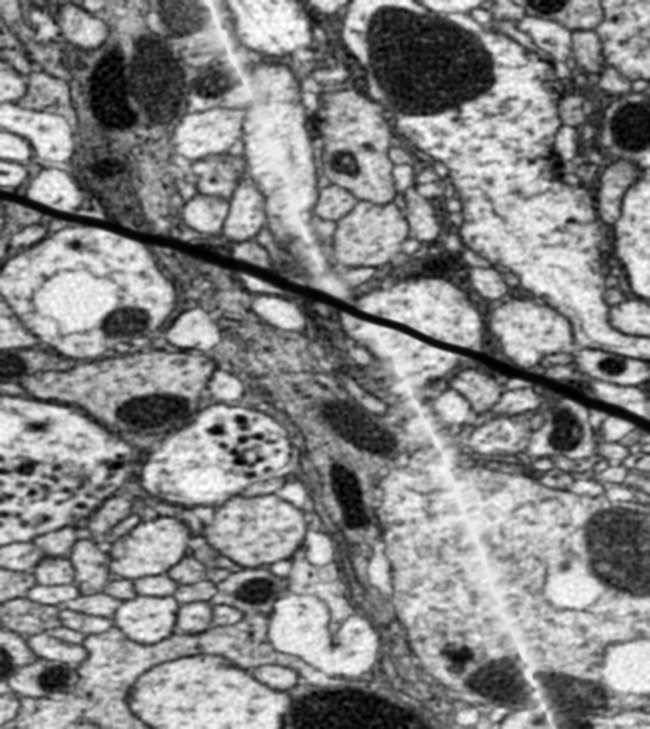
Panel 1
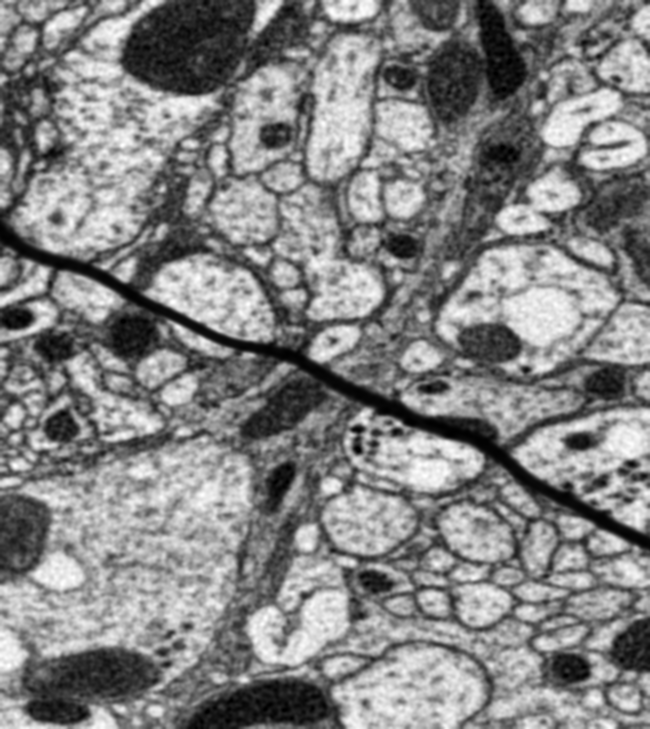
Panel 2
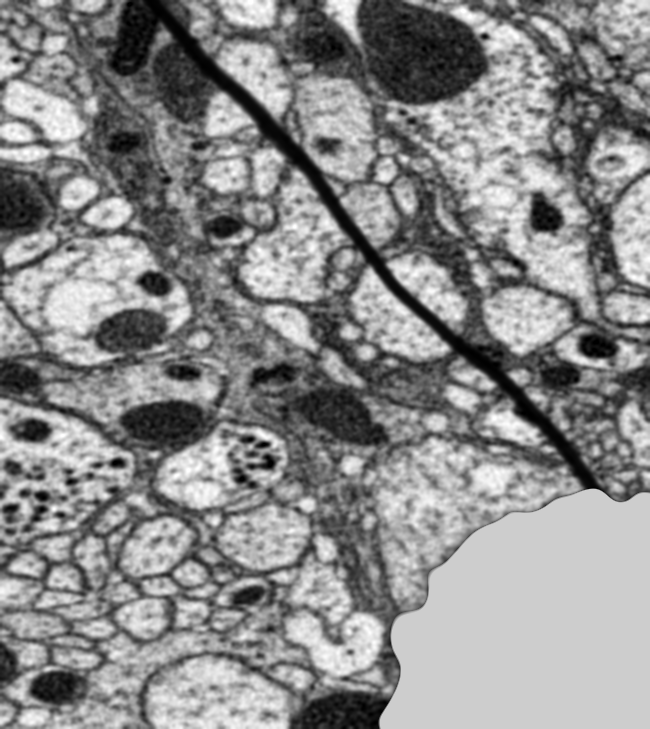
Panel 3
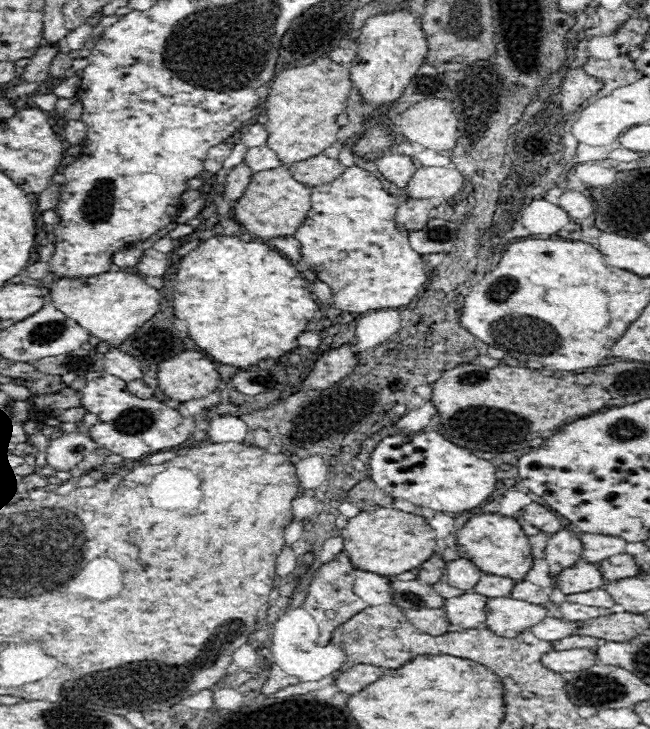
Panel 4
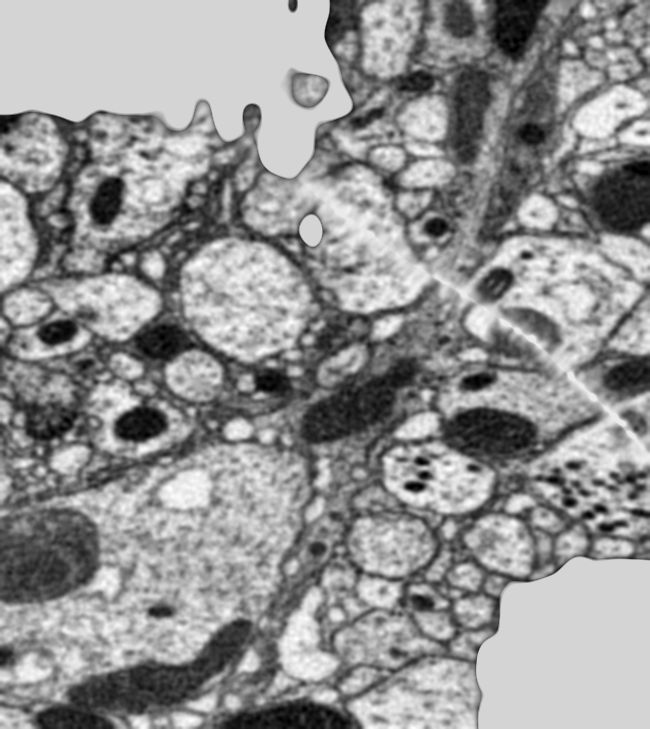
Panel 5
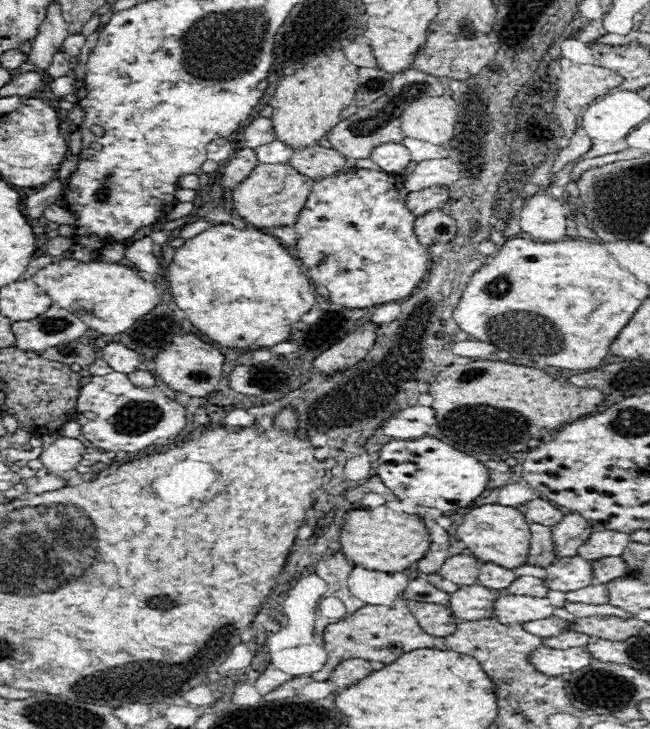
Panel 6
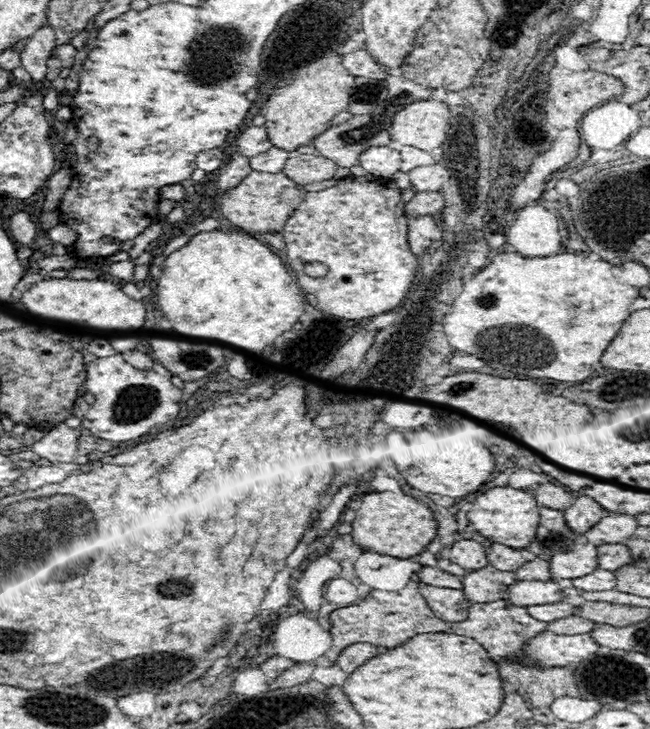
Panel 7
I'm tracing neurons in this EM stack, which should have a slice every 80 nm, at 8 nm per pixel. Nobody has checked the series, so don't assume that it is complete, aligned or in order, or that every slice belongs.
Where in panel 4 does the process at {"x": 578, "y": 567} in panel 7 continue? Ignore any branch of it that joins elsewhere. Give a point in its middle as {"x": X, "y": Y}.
{"x": 586, "y": 577}

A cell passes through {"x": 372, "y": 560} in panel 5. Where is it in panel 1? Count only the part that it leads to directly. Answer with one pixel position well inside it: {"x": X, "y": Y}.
{"x": 251, "y": 531}

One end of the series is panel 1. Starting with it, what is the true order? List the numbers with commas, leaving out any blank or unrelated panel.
1, 2, 3, 4, 5, 6, 7

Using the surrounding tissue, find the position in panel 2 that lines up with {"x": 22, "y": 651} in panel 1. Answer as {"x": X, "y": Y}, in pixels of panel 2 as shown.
{"x": 603, "y": 639}

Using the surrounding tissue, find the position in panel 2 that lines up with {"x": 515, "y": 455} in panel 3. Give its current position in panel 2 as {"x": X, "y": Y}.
{"x": 123, "y": 450}

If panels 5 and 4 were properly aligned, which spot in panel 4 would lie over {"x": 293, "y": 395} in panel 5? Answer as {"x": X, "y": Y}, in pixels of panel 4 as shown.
{"x": 288, "y": 390}

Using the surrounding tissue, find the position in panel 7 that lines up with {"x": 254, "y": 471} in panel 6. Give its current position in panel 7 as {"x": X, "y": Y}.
{"x": 252, "y": 460}

